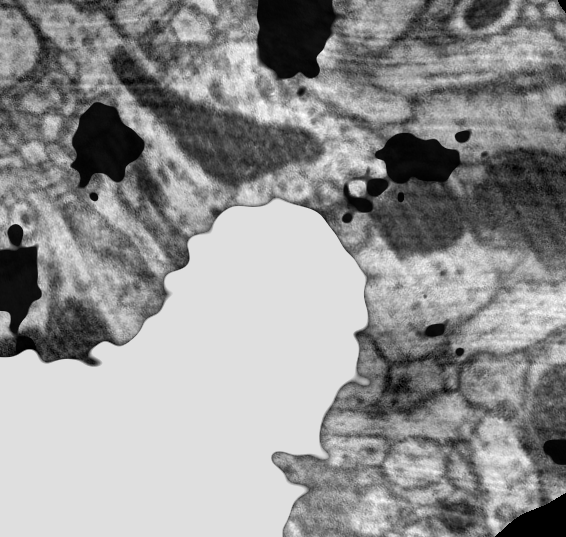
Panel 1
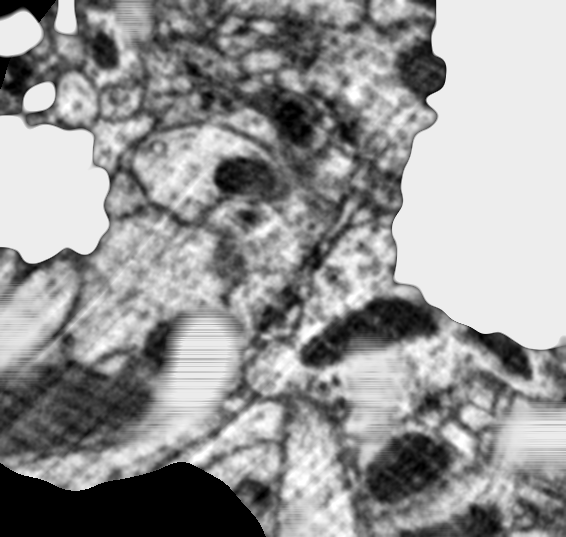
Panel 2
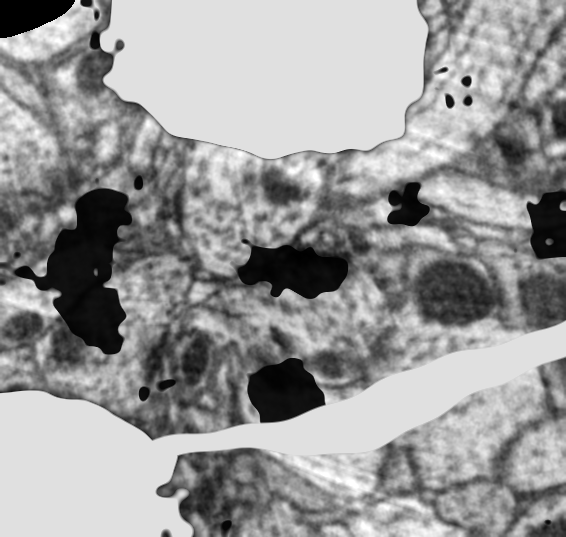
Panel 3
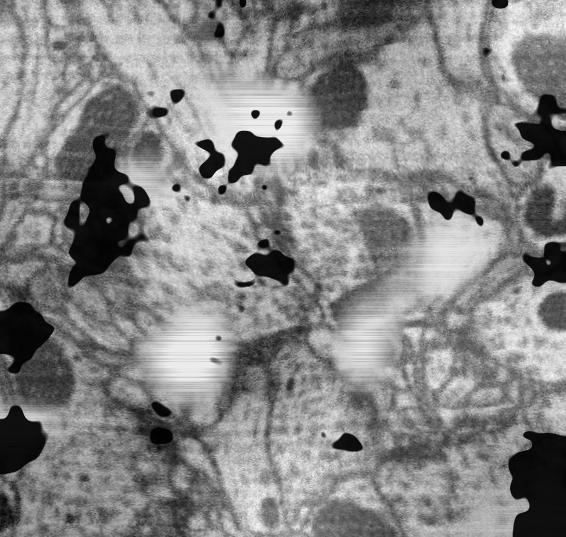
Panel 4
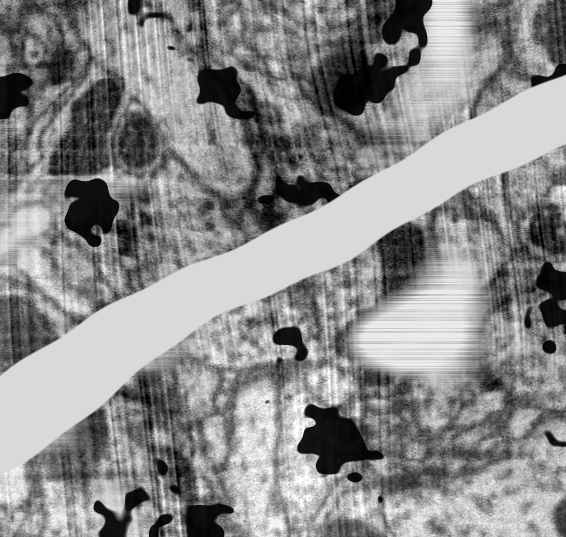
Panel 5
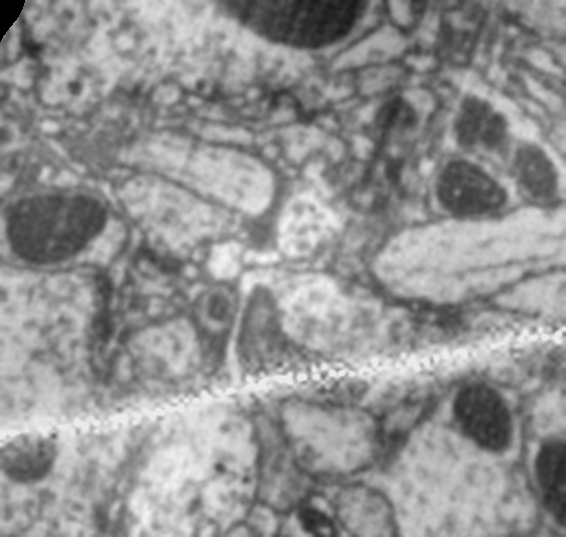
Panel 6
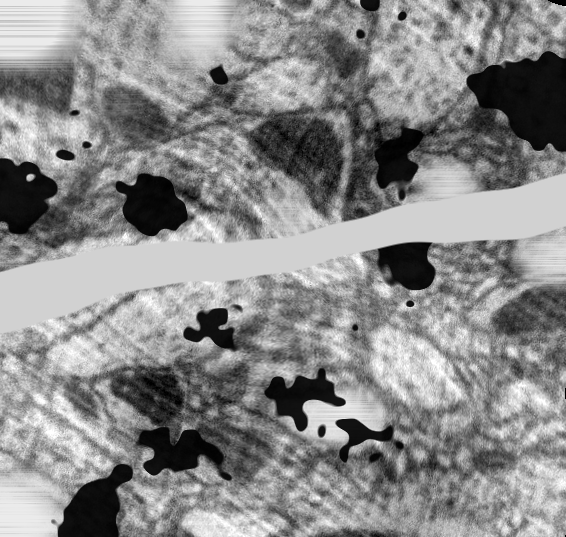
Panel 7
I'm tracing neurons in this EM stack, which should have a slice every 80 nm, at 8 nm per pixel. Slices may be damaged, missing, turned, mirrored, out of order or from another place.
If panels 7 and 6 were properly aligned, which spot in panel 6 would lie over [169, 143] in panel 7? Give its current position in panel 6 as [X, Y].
[459, 380]

